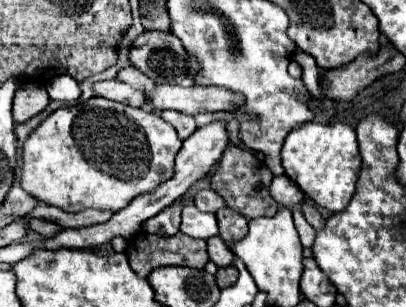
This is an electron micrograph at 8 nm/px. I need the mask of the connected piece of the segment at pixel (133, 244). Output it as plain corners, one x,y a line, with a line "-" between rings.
142,230
128,240
126,256
128,262
132,262
132,270
140,278
146,278
154,268
160,266
204,268
208,262
206,242
190,238
182,232
174,236
158,236

